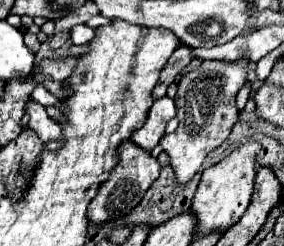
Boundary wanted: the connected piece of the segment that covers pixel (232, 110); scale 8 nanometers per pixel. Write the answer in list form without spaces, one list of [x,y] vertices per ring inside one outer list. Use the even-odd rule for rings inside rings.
[[[211,60],[201,62],[199,68],[181,78],[175,96],[179,126],[175,132],[165,134],[159,142],[163,152],[167,152],[171,158],[171,166],[175,170],[175,178],[179,184],[187,184],[201,168],[207,154],[227,140],[239,116],[235,96],[239,88],[245,84],[245,80],[247,80],[247,62],[211,62]]]

